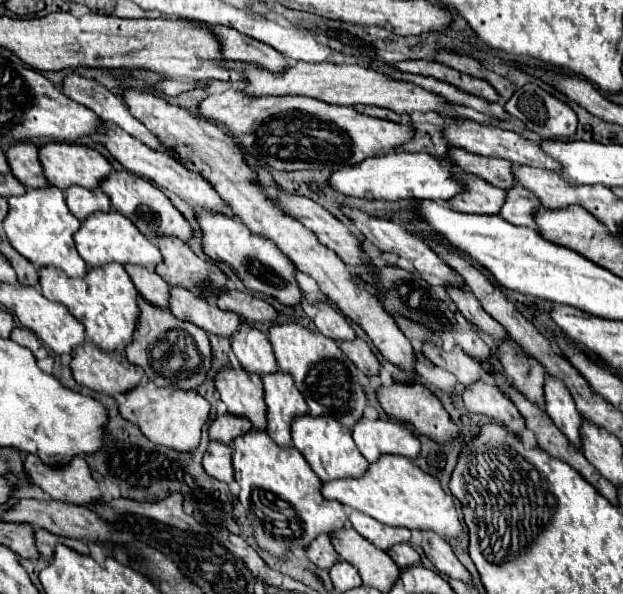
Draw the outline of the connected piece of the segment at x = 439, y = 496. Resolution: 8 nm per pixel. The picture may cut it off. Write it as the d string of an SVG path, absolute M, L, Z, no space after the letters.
M382 455L376 463L370 463L368 471L358 479L336 479L330 483L322 483L322 495L392 527L418 531L426 529L442 537L458 537L462 533L454 497L442 491L436 477L424 473L410 459L404 459L400 455Z

